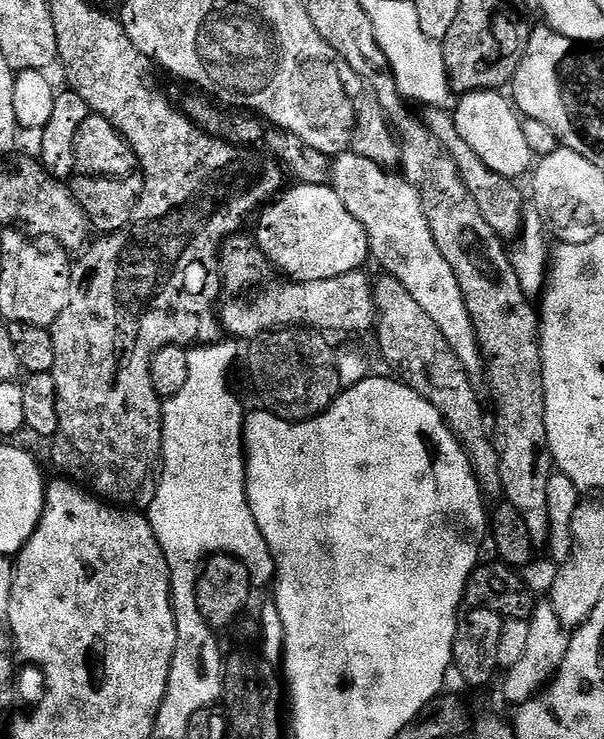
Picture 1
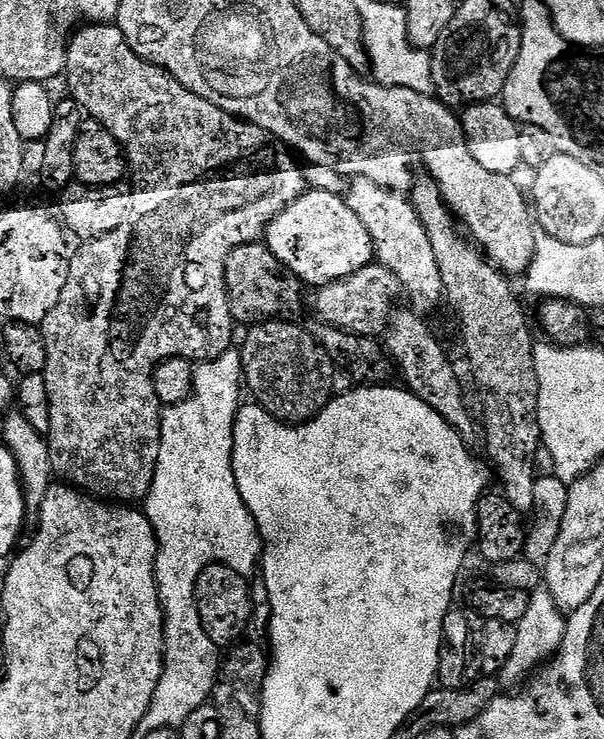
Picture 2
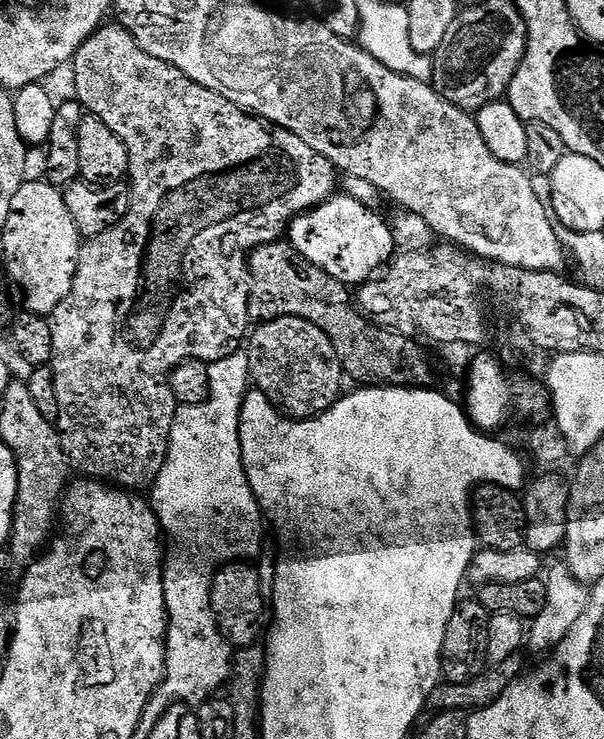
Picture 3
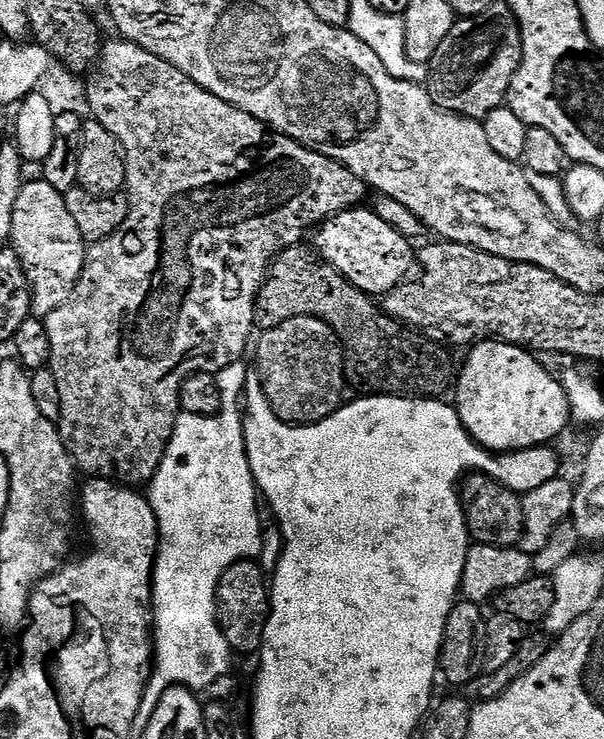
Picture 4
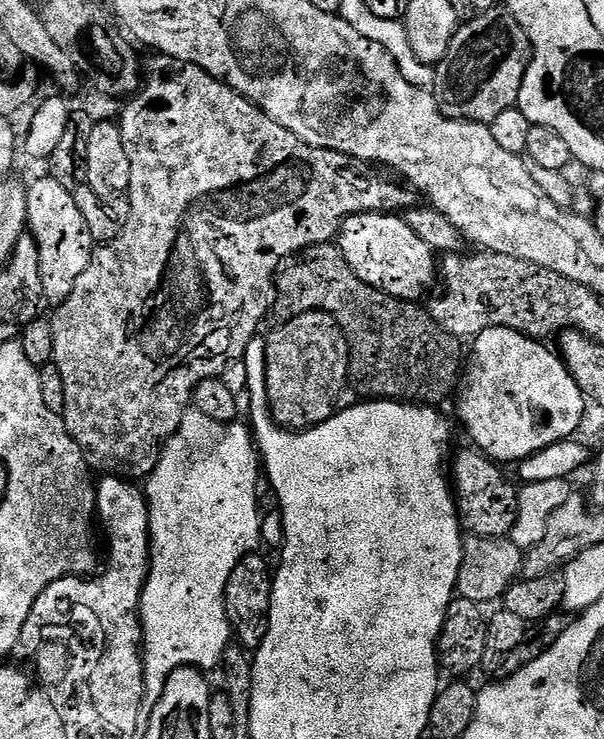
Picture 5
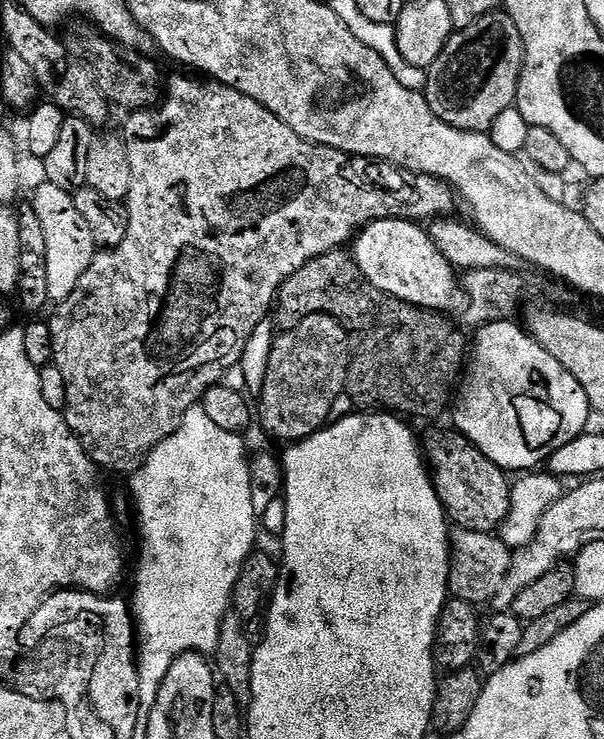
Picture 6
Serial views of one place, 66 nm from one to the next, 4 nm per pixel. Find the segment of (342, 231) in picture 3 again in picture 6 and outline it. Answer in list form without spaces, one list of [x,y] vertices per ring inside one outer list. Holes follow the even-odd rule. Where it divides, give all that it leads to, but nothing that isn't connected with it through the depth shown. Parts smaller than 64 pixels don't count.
[[[409,219],[380,220],[368,224],[355,237],[350,255],[370,286],[430,312],[447,313],[456,295],[461,295],[462,284],[457,269],[443,257],[427,231]]]

